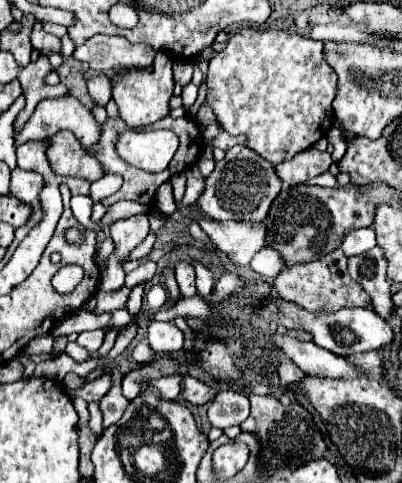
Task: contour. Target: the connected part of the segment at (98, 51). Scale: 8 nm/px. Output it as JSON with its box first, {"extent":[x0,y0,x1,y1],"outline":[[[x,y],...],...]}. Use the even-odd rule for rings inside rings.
{"extent":[73,34,155,72],"outline":[[[95,34],[85,44],[75,48],[73,56],[89,62],[95,72],[115,72],[121,68],[149,68],[155,60],[155,50],[147,44],[131,44],[123,36]]]}

